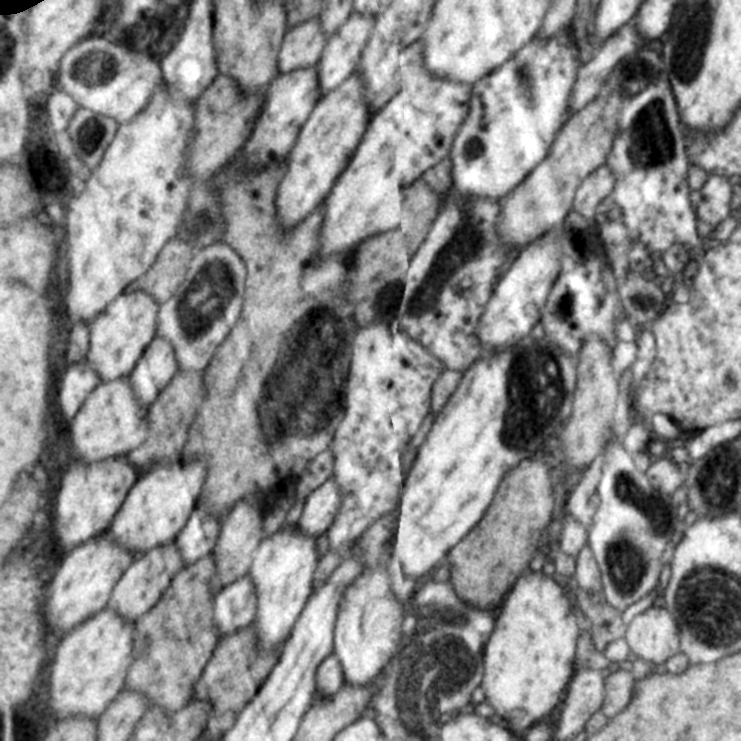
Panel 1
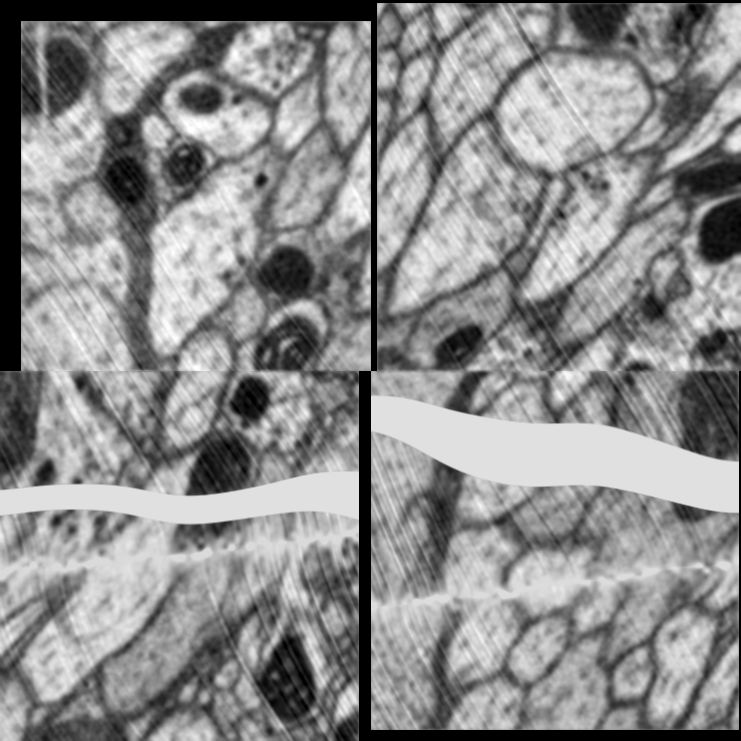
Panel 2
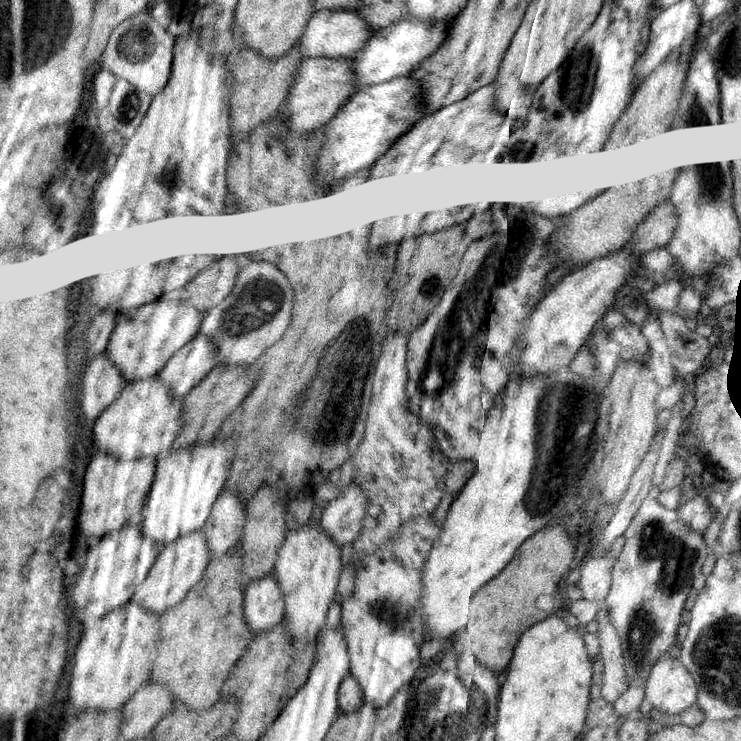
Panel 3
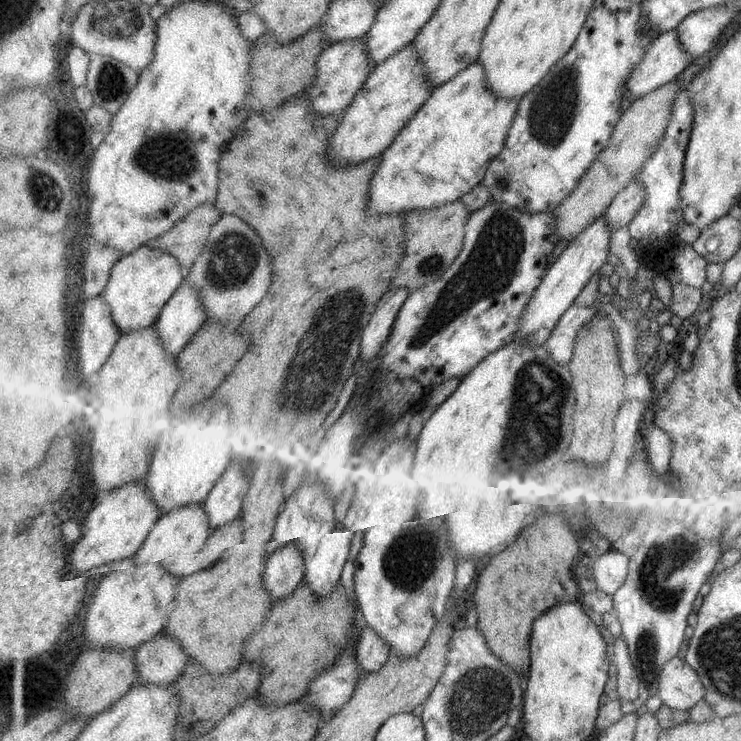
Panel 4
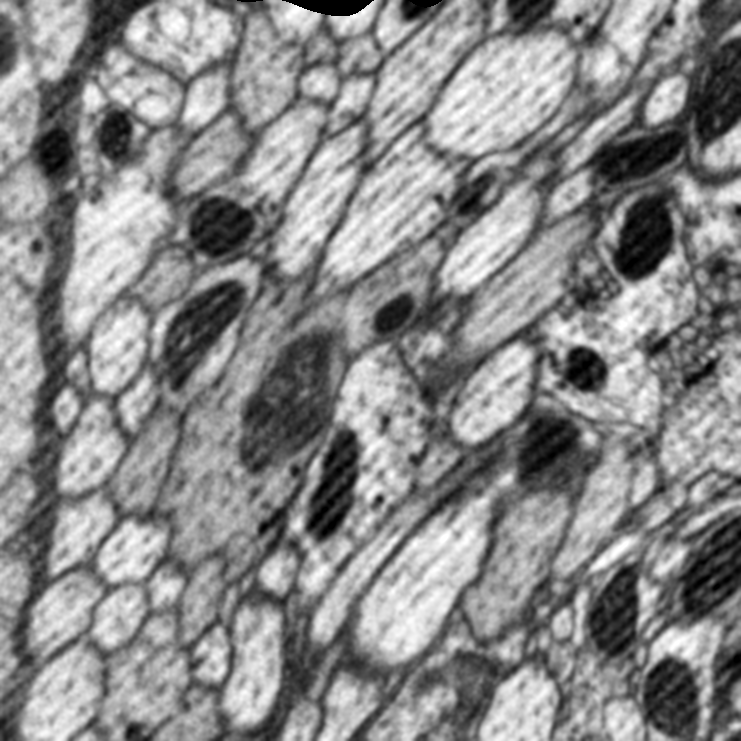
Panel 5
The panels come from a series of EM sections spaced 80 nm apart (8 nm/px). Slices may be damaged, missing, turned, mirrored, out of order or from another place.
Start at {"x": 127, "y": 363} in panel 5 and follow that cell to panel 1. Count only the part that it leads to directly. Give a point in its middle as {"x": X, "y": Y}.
{"x": 122, "y": 332}

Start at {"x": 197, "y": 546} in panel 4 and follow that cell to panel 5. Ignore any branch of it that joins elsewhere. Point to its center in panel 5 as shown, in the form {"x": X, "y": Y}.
{"x": 122, "y": 616}

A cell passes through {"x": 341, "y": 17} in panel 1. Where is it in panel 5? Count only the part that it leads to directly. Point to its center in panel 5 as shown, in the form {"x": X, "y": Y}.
{"x": 362, "y": 55}

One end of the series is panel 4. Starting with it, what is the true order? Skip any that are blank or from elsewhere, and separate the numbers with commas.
4, 3, 1, 2, 5

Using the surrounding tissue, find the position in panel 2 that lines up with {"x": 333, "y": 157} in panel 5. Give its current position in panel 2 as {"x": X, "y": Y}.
{"x": 388, "y": 177}

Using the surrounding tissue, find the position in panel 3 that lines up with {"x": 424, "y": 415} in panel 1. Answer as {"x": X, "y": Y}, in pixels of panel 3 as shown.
{"x": 439, "y": 508}

